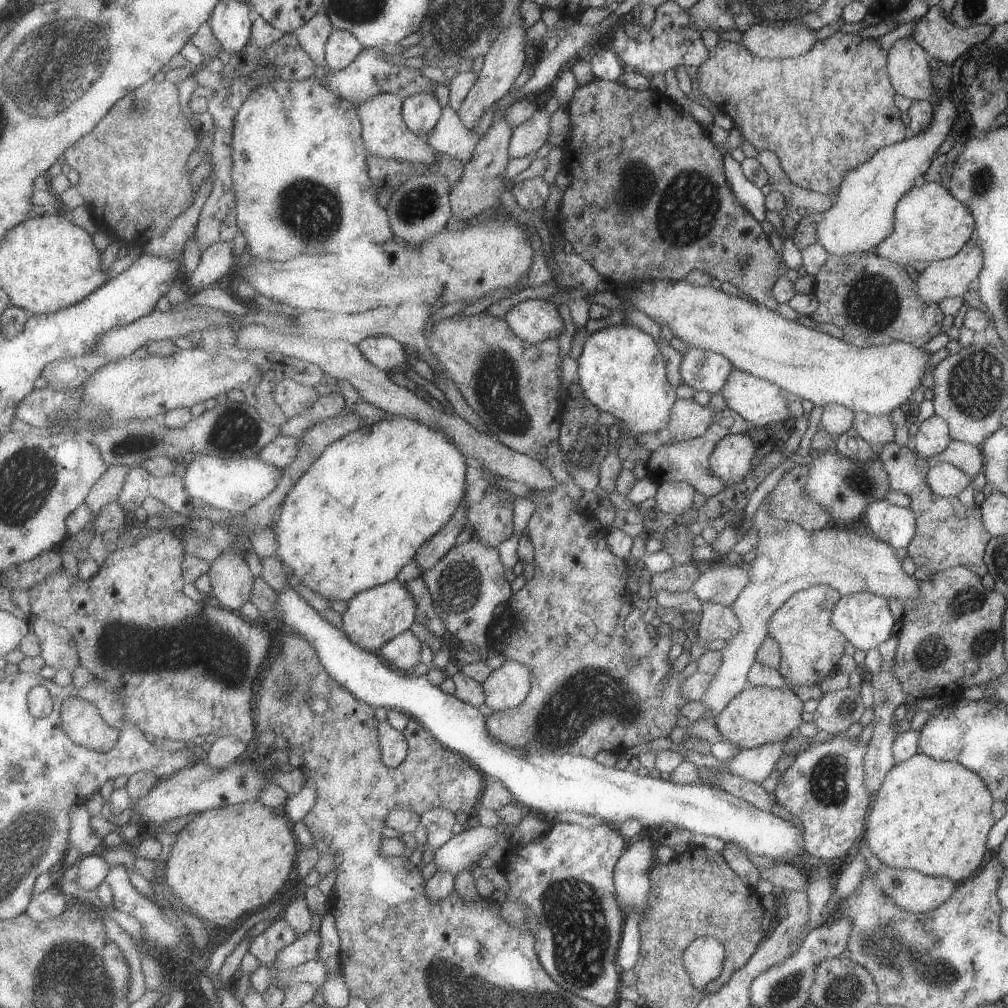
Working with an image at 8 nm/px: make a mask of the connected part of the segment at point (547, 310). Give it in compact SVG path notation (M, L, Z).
M527 299L511 308L504 318L517 336L531 344L558 340L565 332L559 308L546 299Z

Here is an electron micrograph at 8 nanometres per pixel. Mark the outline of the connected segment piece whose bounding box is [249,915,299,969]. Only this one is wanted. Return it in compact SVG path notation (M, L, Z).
M281 916L272 921L270 926L250 944L252 953L262 965L269 969L274 968L277 956L283 948L288 948L299 939L292 925Z

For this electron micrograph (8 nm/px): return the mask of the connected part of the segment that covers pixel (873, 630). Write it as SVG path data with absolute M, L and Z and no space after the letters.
M867 591L840 595L833 607L830 621L846 640L863 652L875 648L884 640L887 640L890 637L891 628L893 628L893 614L887 607L886 598Z

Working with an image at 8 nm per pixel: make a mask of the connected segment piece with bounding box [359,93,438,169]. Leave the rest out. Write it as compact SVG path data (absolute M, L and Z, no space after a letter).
M385 93L359 106L367 154L376 156L382 164L390 158L399 162L406 161L413 164L414 169L417 164L436 163L438 151L429 144L426 137L419 136L408 128L403 116L404 99L401 96Z

